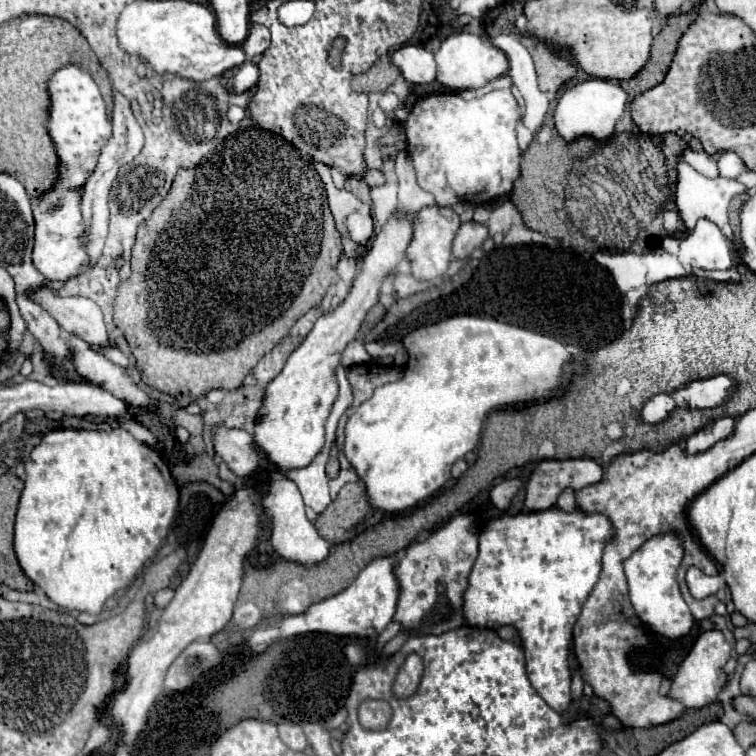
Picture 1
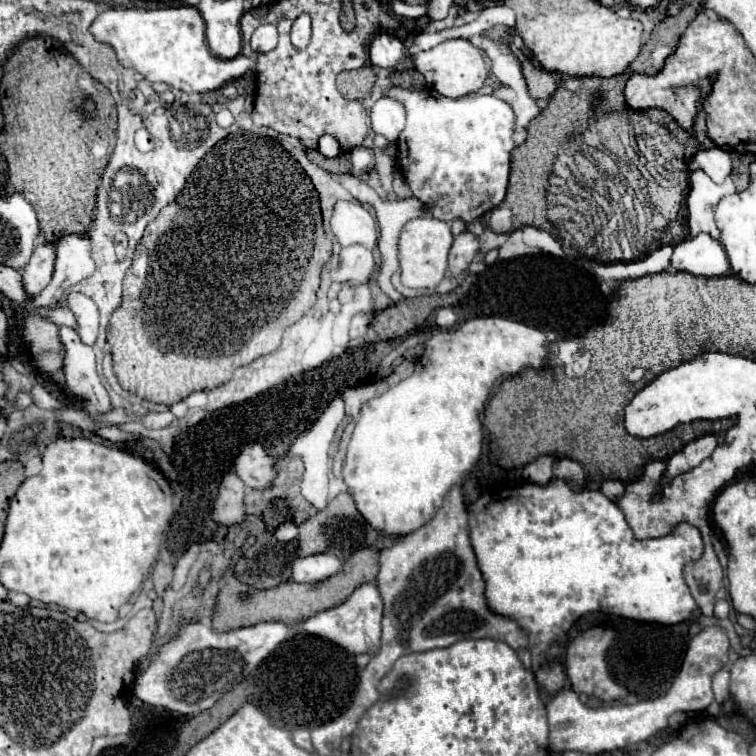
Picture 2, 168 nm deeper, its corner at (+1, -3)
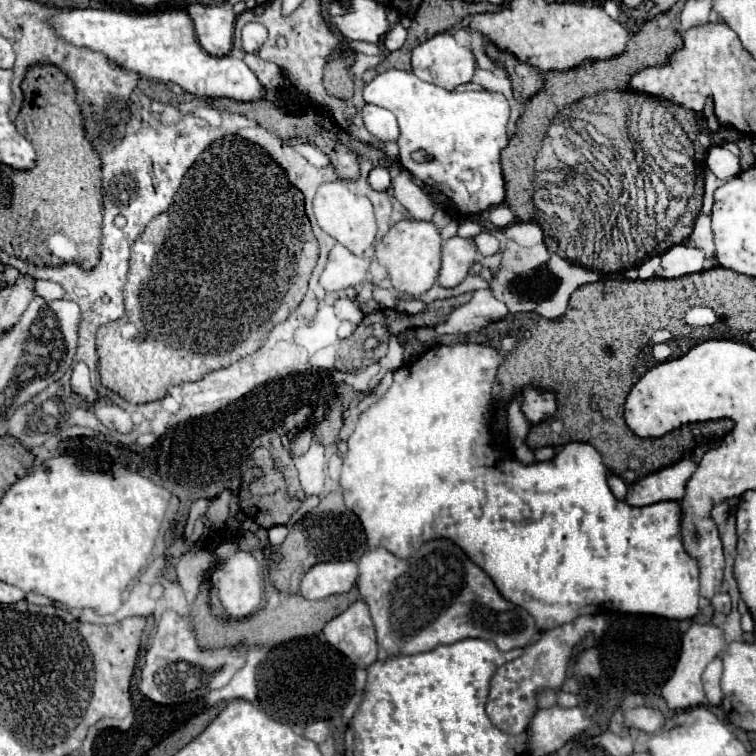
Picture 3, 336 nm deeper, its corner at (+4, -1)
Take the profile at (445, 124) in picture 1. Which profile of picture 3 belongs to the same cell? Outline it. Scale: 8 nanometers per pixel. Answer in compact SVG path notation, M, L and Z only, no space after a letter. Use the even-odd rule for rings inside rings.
M388 70L378 74L364 90L368 104L380 104L396 112L400 124L400 162L422 182L438 188L454 200L460 214L478 214L504 202L504 178L500 152L508 144L506 124L510 118L508 100L488 90L446 90L418 80L412 72ZM414 150L426 150L434 160L418 164L410 158Z

